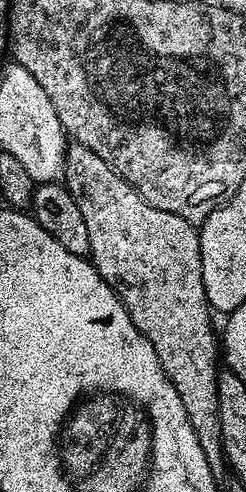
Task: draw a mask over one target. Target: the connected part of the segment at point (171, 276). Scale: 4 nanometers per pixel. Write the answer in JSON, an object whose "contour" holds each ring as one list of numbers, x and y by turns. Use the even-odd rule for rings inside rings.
{"contour":[[71,142,68,145,65,164,63,165,62,181,65,183,68,192,77,200,77,208,81,208,81,216,85,216,85,228,89,228,89,248,91,249,89,261,95,265,99,275,110,286,115,287,115,293,119,295,119,299,125,304,125,308,129,312,129,320,133,320,137,332,141,332,141,336,145,336,145,340,149,340,149,344,153,344,153,348,157,352,157,360,161,360,161,368,165,368,173,388,177,388,177,396,181,396,181,404,185,404,185,412,189,416,189,424,193,424,193,432,197,435,197,444,201,444,201,448,205,452,205,460,209,460,209,468,216,476,222,475,222,470,226,471,228,465,227,459,223,457,221,416,217,408,217,380,219,379,220,371,221,346,217,341,217,326,215,330,214,324,211,323,213,311,207,302,205,284,201,276,201,244,199,243,198,229,189,220,185,220,173,212,161,212,161,208,153,208,153,204,145,201,118,172,113,168,109,168,109,164,105,164,105,160,101,160,101,156,97,156,97,152,89,152,89,148,85,148,79,142]]}

